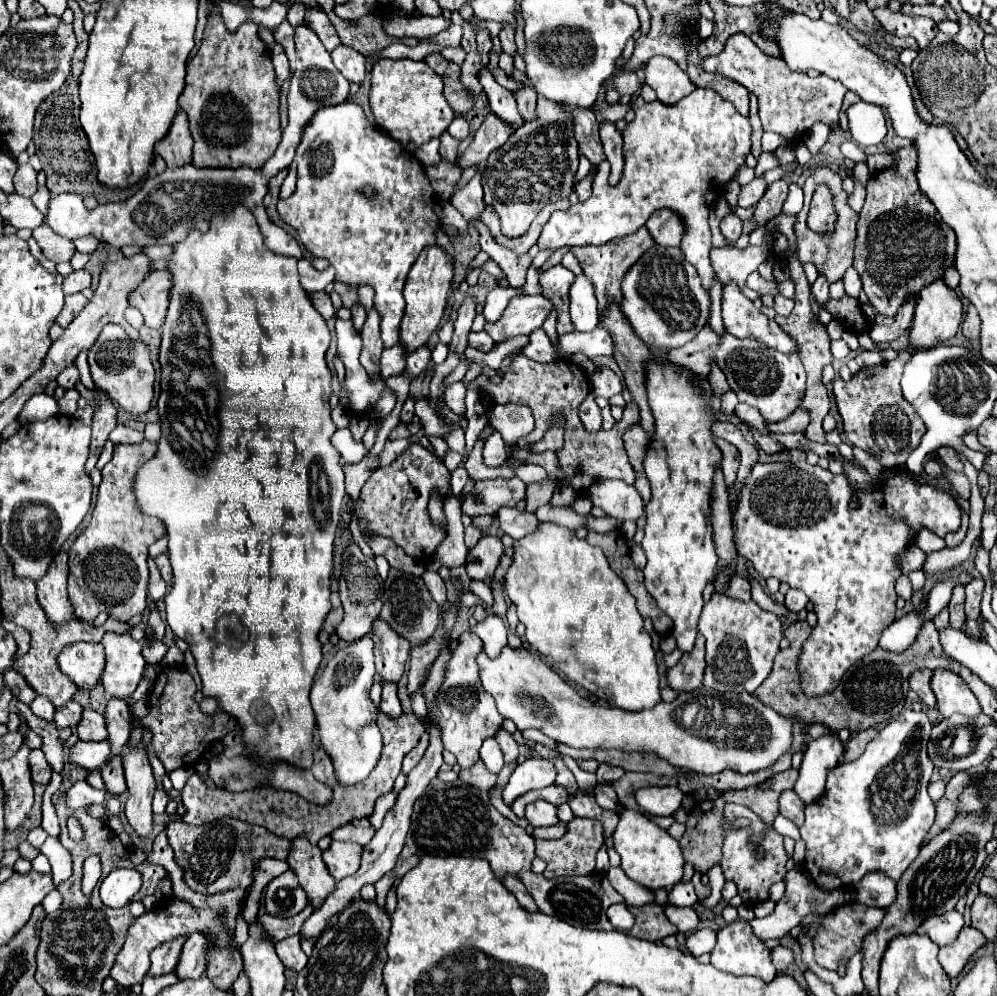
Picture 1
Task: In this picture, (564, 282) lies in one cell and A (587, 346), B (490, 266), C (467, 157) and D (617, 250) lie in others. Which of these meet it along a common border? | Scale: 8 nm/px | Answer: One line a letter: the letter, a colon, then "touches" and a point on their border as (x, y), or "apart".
A: touches (567, 333)
B: apart
C: apart
D: touches (545, 271)

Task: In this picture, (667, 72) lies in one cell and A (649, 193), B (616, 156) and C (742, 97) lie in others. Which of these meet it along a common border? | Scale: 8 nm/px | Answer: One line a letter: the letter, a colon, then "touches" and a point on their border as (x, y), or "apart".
A: touches (679, 101)
B: apart
C: touches (690, 78)

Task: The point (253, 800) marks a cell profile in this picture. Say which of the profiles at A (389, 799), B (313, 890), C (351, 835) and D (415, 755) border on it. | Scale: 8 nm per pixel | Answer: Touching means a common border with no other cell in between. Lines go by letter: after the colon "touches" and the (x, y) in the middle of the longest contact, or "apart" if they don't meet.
A: touches (376, 799)
B: touches (305, 840)
C: touches (340, 826)
D: touches (410, 750)

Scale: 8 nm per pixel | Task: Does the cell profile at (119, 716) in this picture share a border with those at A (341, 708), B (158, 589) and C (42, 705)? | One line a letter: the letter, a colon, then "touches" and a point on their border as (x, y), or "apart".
A: apart
B: apart
C: apart

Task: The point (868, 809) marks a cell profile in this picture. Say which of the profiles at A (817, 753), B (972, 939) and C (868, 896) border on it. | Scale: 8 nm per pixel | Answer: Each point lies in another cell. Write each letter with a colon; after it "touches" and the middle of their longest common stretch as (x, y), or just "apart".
A: touches (825, 784)
B: apart
C: touches (874, 871)

